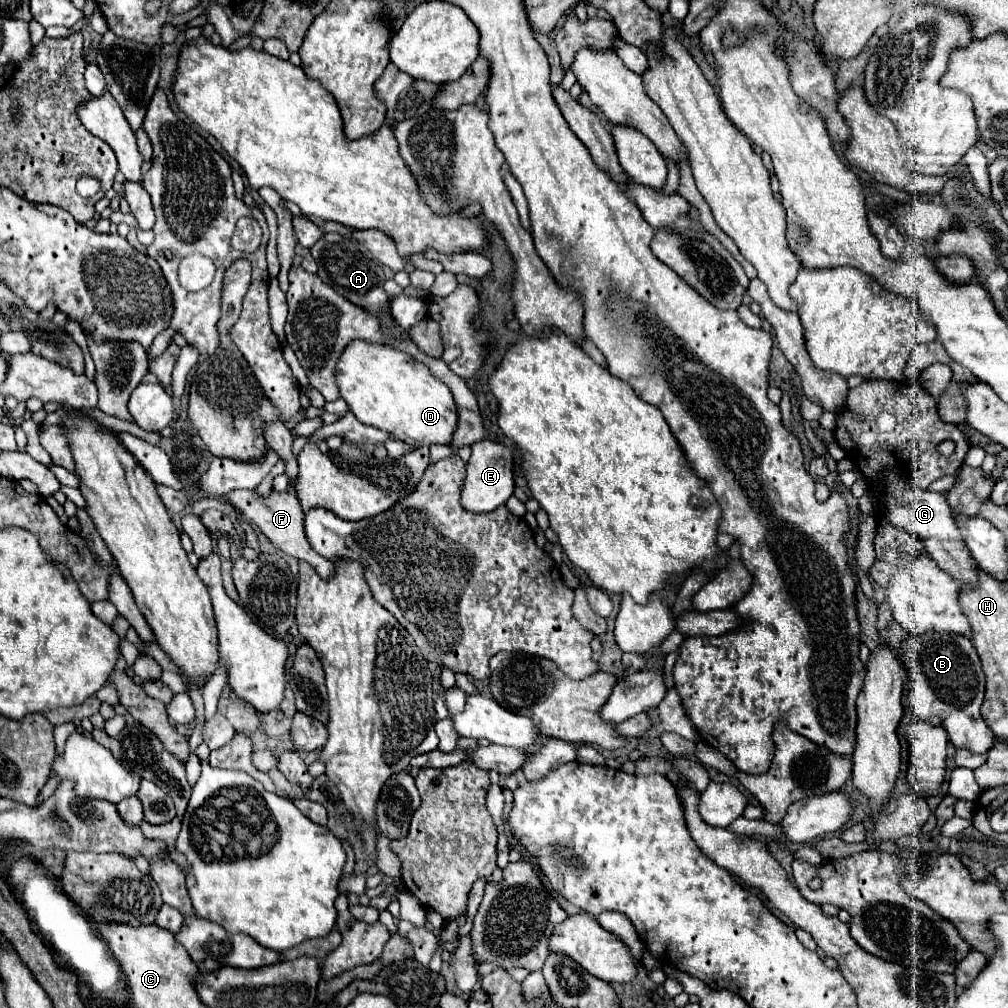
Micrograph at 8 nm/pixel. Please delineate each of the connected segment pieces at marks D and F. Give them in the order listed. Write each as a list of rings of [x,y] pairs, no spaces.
[[[354,340],[344,348],[334,380],[340,398],[346,400],[350,412],[362,424],[380,428],[390,436],[416,446],[450,444],[458,420],[454,398],[446,384],[434,378],[422,362],[410,358],[406,352],[366,340]]]
[[[232,490],[230,494],[226,494],[228,502],[242,514],[246,516],[252,524],[256,524],[262,534],[266,534],[270,538],[270,542],[280,548],[282,552],[286,552],[288,556],[294,556],[294,558],[300,558],[300,560],[306,560],[308,564],[312,564],[316,568],[316,572],[322,576],[322,578],[330,578],[330,574],[334,572],[334,566],[330,560],[322,558],[318,552],[314,552],[306,540],[306,534],[304,534],[304,526],[302,526],[302,520],[304,520],[304,512],[298,504],[298,500],[294,498],[294,494],[290,492],[276,492],[272,490],[268,496],[254,496],[258,494],[256,490]]]

